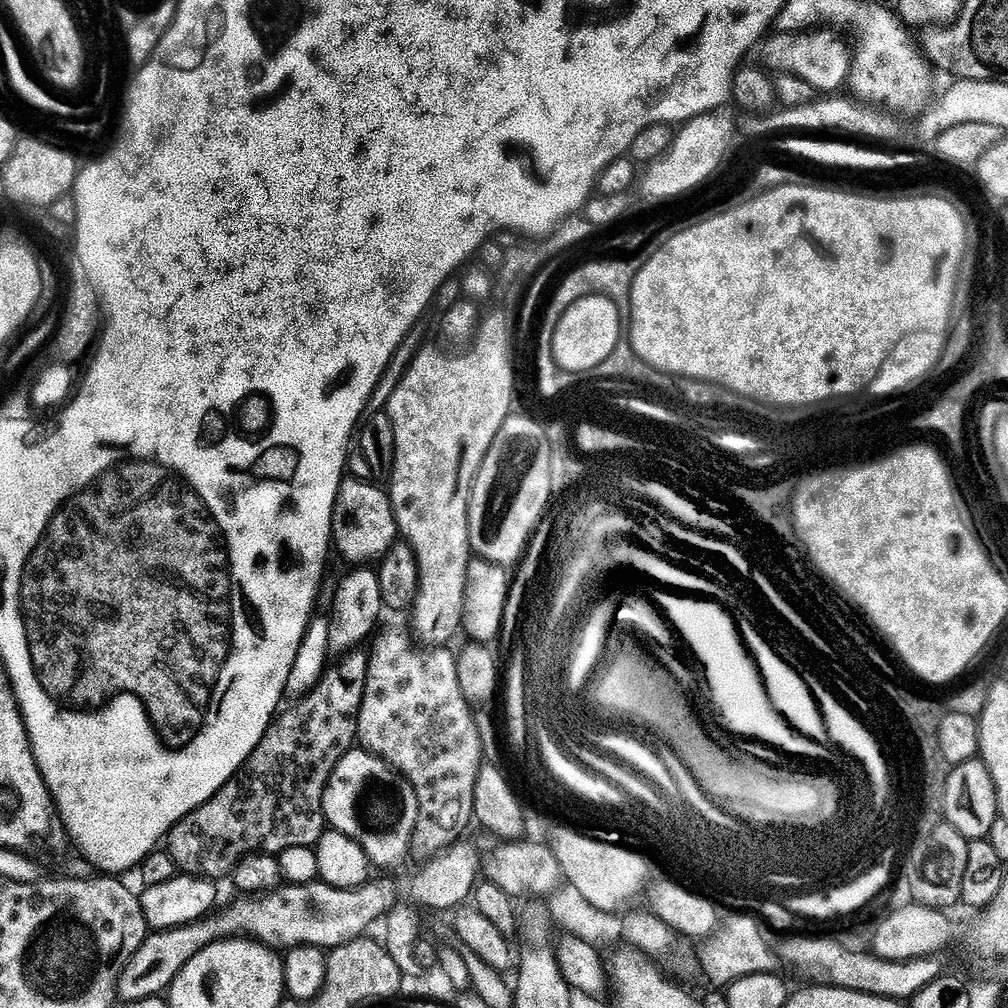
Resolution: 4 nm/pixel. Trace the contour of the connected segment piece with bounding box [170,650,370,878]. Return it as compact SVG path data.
M362 650L349 651L345 655L349 656L337 666L336 672L325 671L316 687L297 699L293 708L285 707L273 719L267 734L260 739L240 771L228 779L226 786L173 826L174 842L180 842L180 848L176 848L170 860L180 867L177 869L181 873L201 878L227 877L243 857L252 853L279 854L294 846L311 848L319 842L326 831L324 791L338 762L353 751L358 740L360 707L364 705L370 663L369 653L358 651Z

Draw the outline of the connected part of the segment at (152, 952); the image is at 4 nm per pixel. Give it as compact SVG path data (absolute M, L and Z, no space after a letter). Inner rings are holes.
M315 880L306 884L288 884L261 896L242 896L238 899L224 910L209 913L203 920L151 933L121 973L121 999L126 999L126 1002L147 1000L165 993L185 968L186 962L218 940L246 937L273 950L291 950L300 946L331 950L361 939L388 908L386 894L375 882L357 889L345 889Z

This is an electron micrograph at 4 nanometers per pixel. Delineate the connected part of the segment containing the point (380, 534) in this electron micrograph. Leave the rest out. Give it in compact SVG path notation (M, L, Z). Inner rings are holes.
M345 477L336 495L332 515L333 545L351 565L358 566L383 557L397 541L399 528L393 514L391 497L387 491L374 486L375 483L361 478Z

